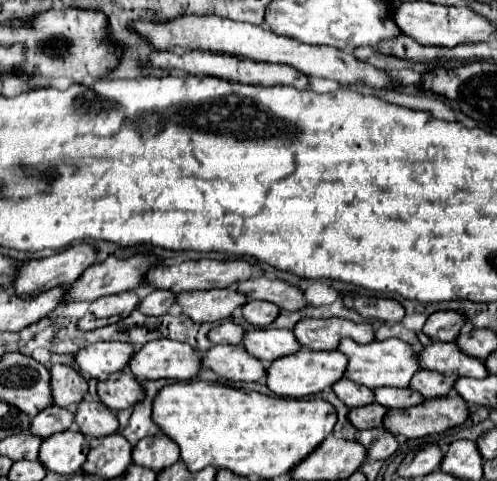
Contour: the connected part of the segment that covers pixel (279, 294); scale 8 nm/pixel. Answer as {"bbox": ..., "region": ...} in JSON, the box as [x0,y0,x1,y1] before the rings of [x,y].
{"bbox":[232,275,308,311],"region":[[[266,275],[238,281],[232,285],[232,289],[242,293],[246,299],[270,301],[270,303],[278,305],[280,309],[288,309],[288,311],[296,311],[296,309],[302,309],[304,305],[308,305],[304,299],[304,293],[298,287],[294,287],[282,279],[268,279]]]}

